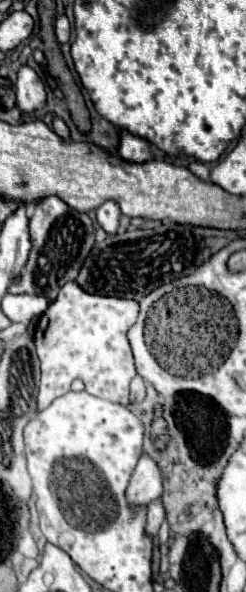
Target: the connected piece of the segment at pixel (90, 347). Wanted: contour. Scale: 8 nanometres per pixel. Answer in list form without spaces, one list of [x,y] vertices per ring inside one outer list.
[[[74,281],[66,283],[62,291],[58,293],[58,299],[52,301],[46,313],[40,317],[36,325],[36,333],[34,333],[36,353],[40,359],[40,367],[42,367],[38,409],[48,407],[56,397],[68,393],[74,379],[82,379],[90,395],[96,395],[96,397],[102,397],[102,399],[108,399],[120,405],[128,405],[128,387],[130,387],[130,381],[136,377],[136,367],[134,367],[134,357],[132,357],[130,343],[126,339],[126,333],[130,325],[136,323],[136,317],[138,317],[136,301],[90,295],[82,291]]]

